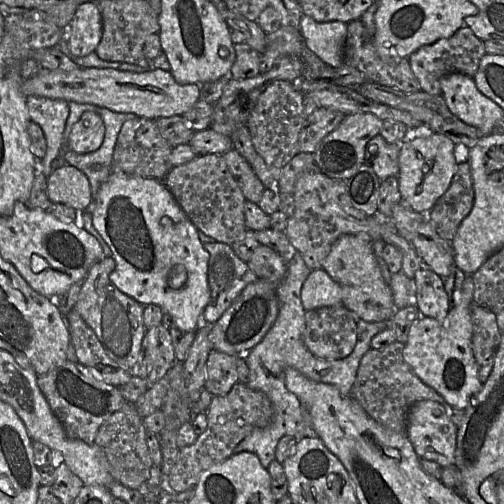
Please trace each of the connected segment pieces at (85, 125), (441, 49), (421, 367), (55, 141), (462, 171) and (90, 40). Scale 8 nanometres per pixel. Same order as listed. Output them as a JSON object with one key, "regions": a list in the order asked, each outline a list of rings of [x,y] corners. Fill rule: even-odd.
{"regions":[[[[85,111],[73,125],[69,135],[69,148],[79,154],[98,150],[104,140],[105,125],[99,114]]],[[[462,26],[451,37],[420,47],[409,56],[408,61],[421,85],[421,91],[435,96],[441,95],[440,80],[448,74],[461,73],[473,78],[485,54],[483,41],[476,37],[469,27]]],[[[471,275],[465,277],[459,295],[459,303],[452,307],[443,321],[430,317],[418,318],[410,327],[408,339],[405,343],[403,356],[413,373],[427,386],[440,394],[452,408],[465,409],[469,398],[479,392],[483,386],[478,379],[478,365],[472,350],[472,322],[470,305],[473,303],[474,283]]],[[[30,95],[26,98],[30,120],[38,124],[46,139],[46,154],[38,161],[37,171],[47,177],[51,174],[52,161],[63,149],[63,133],[69,116],[68,102]]],[[[468,162],[457,165],[447,191],[430,210],[430,223],[440,238],[451,242],[474,202],[471,168]]],[[[97,3],[80,4],[69,28],[63,30],[73,57],[84,57],[95,52],[103,33],[102,18]]]]}

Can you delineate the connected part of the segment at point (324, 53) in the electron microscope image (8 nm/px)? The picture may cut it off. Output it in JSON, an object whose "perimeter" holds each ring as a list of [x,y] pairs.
{"perimeter":[[[303,15],[301,34],[306,46],[323,62],[333,68],[344,65],[344,45],[347,24],[340,21],[319,23]]]}

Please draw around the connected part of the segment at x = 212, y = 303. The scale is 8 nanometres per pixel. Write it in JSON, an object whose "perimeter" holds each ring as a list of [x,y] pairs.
{"perimeter":[[[220,242],[206,243],[203,246],[209,253],[210,300],[202,312],[201,323],[213,325],[244,288],[255,282],[257,277],[248,265],[235,255],[231,246]]]}

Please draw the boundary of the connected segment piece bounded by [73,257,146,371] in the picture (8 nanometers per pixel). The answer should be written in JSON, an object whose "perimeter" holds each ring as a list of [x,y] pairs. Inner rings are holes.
{"perimeter":[[[104,257],[90,268],[78,296],[75,309],[94,331],[107,355],[125,370],[132,371],[139,361],[139,354],[146,329],[143,323],[144,306],[122,293],[109,279],[115,269],[112,257]]]}

